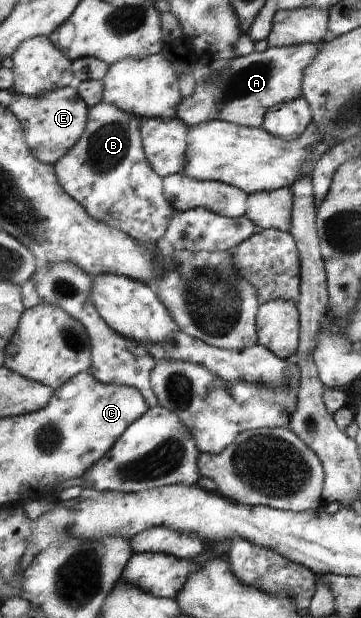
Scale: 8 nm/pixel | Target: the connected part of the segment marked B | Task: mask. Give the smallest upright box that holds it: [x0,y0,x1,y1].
[53,100,175,244]

